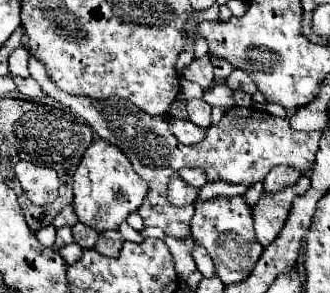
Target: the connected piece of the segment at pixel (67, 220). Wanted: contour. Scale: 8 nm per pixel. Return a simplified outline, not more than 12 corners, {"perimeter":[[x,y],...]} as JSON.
{"perimeter":[[73,206],[67,208],[53,220],[55,228],[75,226]]}

